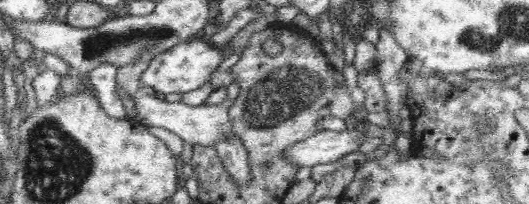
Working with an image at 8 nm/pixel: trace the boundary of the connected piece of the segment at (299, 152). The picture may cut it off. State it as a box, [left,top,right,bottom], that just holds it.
[282,125,360,167]

